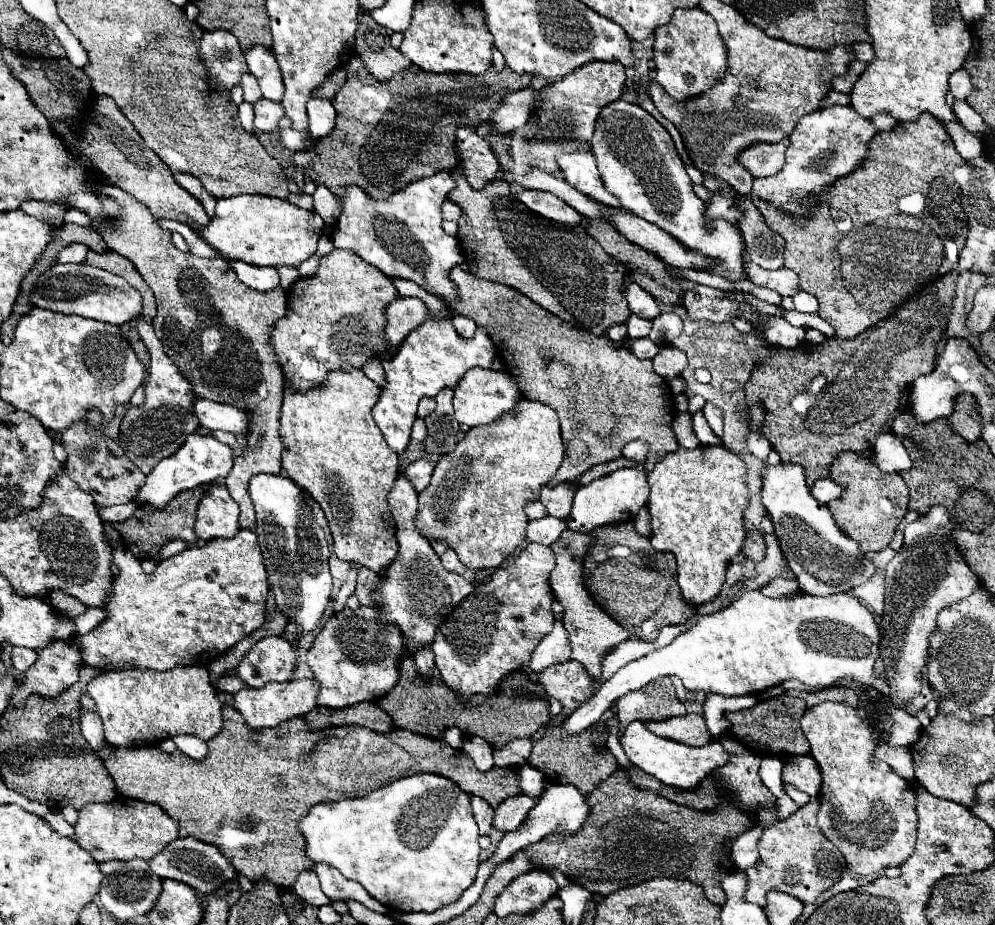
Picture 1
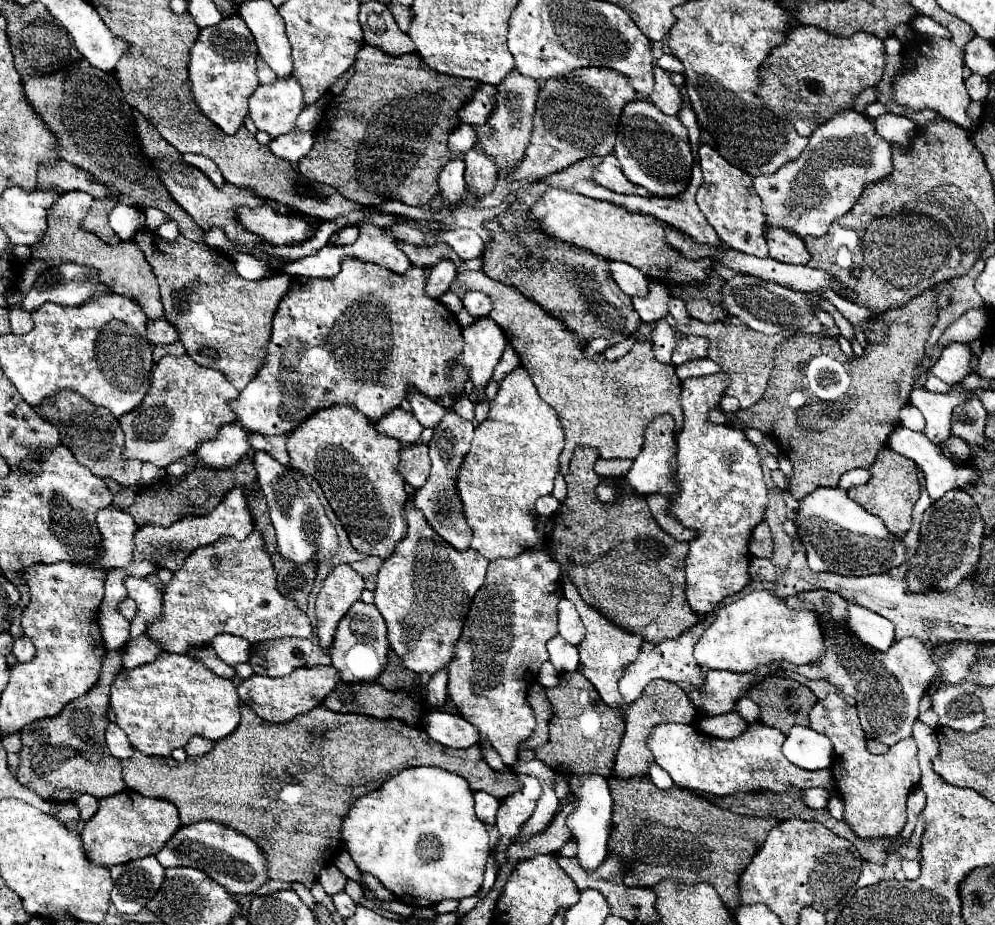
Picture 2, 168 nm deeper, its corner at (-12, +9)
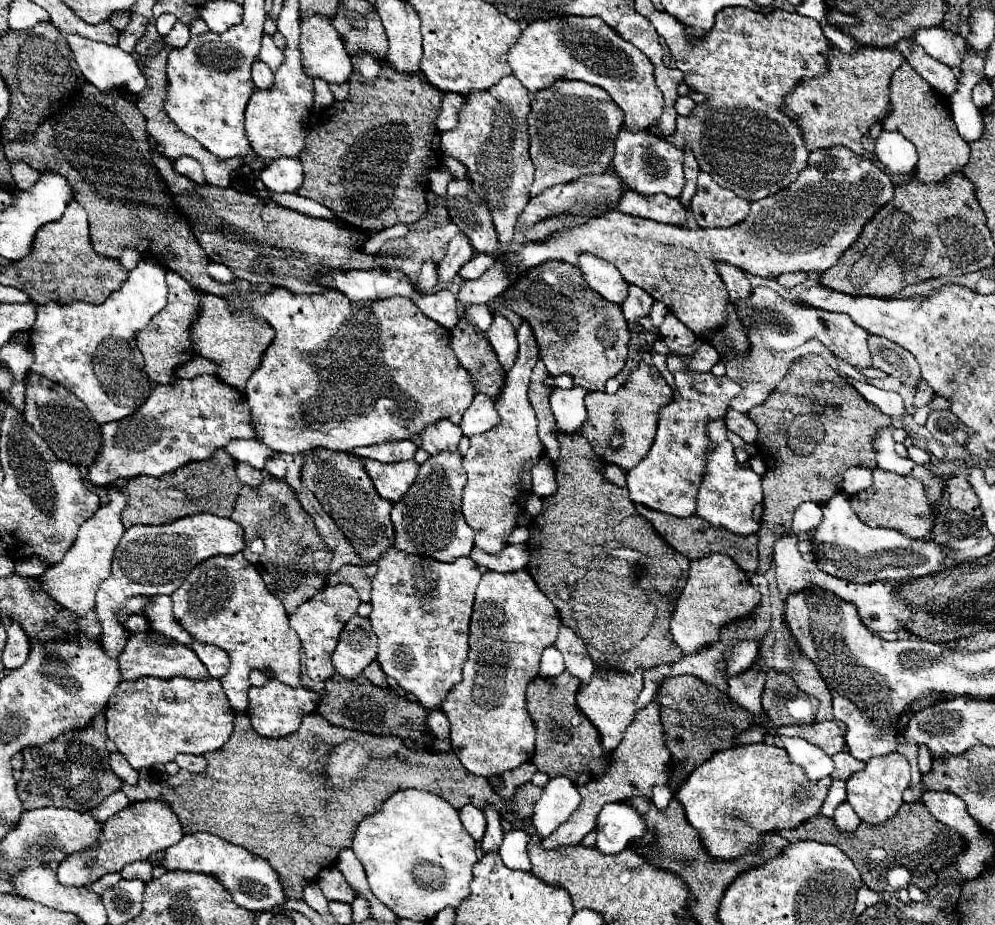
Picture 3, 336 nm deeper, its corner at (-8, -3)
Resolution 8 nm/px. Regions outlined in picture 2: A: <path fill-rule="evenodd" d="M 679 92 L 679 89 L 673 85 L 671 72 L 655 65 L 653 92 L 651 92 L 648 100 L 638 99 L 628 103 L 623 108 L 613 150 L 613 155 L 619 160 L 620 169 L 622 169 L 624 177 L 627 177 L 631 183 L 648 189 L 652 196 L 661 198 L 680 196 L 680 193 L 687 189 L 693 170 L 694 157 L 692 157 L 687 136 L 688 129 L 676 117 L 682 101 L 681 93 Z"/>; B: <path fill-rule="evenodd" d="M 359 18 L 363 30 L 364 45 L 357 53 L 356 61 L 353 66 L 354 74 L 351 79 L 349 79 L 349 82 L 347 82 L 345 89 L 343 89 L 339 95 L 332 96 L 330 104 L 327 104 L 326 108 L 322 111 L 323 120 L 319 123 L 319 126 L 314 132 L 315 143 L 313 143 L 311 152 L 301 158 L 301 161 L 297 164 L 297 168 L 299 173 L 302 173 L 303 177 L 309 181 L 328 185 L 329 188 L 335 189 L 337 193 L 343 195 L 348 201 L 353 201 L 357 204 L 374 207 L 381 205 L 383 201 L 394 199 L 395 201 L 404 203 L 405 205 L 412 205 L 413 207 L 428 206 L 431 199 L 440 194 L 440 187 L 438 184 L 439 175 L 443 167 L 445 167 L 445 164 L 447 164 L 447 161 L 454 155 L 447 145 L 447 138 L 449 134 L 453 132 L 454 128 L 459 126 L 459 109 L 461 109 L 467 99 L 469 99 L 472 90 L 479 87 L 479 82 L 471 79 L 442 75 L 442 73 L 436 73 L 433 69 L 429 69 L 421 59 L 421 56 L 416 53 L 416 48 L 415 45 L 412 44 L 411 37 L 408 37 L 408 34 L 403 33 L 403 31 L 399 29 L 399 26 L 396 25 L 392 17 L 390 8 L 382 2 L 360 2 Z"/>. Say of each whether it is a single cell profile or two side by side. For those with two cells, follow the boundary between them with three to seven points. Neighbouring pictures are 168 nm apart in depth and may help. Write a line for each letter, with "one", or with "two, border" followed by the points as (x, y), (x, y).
A: two, border (648, 99), (665, 114), (675, 117)
B: two, border (364, 44), (377, 46), (391, 56), (415, 52)

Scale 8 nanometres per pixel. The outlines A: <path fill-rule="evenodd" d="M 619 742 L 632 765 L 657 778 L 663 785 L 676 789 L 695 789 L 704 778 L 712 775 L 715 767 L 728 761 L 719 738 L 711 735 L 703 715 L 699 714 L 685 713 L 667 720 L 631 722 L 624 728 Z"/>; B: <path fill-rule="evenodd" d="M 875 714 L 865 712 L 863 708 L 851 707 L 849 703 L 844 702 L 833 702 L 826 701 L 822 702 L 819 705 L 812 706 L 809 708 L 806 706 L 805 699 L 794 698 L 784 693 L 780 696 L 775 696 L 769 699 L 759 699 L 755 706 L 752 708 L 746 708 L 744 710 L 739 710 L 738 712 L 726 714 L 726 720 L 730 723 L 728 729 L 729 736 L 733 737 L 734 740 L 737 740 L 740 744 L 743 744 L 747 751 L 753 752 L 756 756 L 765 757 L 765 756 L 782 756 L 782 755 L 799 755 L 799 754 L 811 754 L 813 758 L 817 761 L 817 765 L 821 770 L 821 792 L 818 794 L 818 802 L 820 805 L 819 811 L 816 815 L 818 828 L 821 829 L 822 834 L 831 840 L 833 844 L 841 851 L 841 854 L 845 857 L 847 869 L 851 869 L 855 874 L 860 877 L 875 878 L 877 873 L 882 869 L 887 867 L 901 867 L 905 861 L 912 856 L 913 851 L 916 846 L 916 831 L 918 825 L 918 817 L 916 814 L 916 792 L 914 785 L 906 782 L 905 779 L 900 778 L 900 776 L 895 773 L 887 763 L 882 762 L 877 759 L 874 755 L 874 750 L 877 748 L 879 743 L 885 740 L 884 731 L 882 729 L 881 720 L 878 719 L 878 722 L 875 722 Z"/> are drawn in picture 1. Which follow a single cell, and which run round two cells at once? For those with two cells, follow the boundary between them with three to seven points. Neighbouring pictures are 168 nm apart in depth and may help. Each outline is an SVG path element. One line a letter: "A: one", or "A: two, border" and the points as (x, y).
A: two, border (644, 723), (652, 733), (680, 741), (687, 745), (702, 745), (714, 738)
B: two, border (807, 707), (801, 716), (800, 724), (801, 731), (810, 745), (810, 753)

